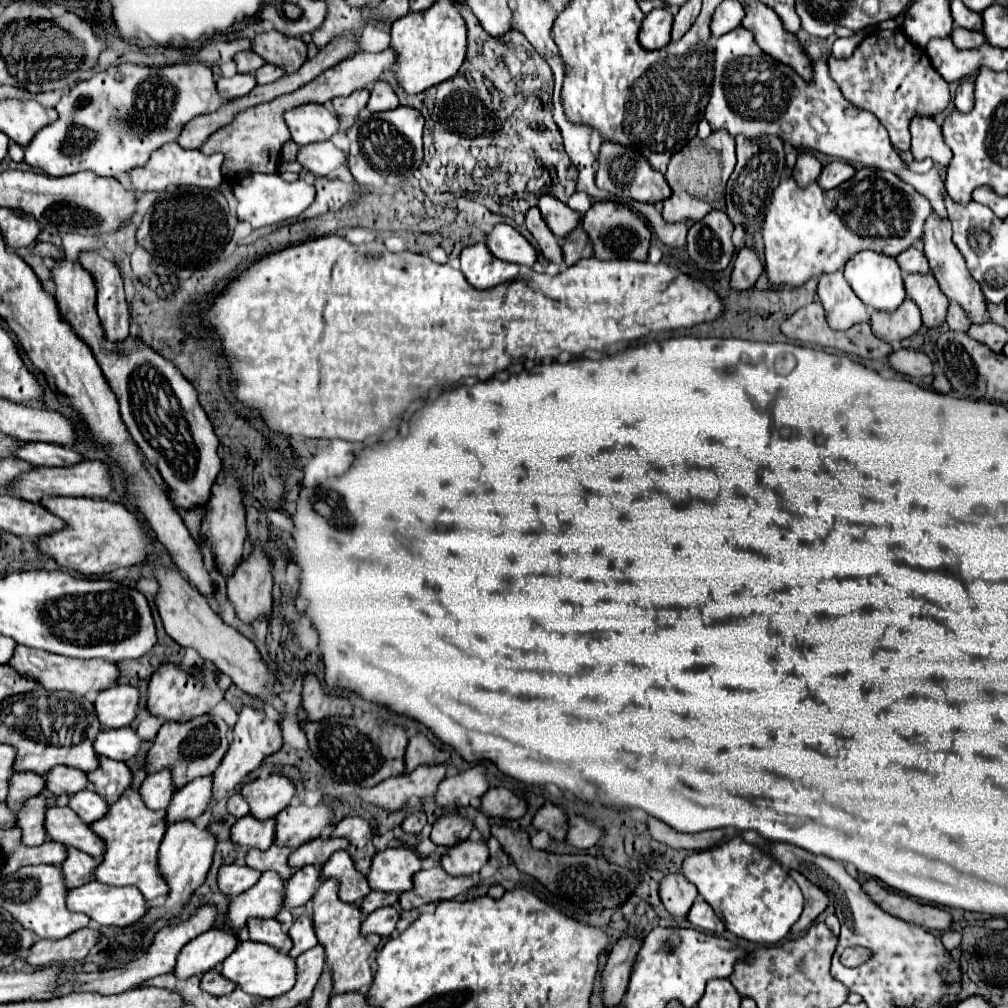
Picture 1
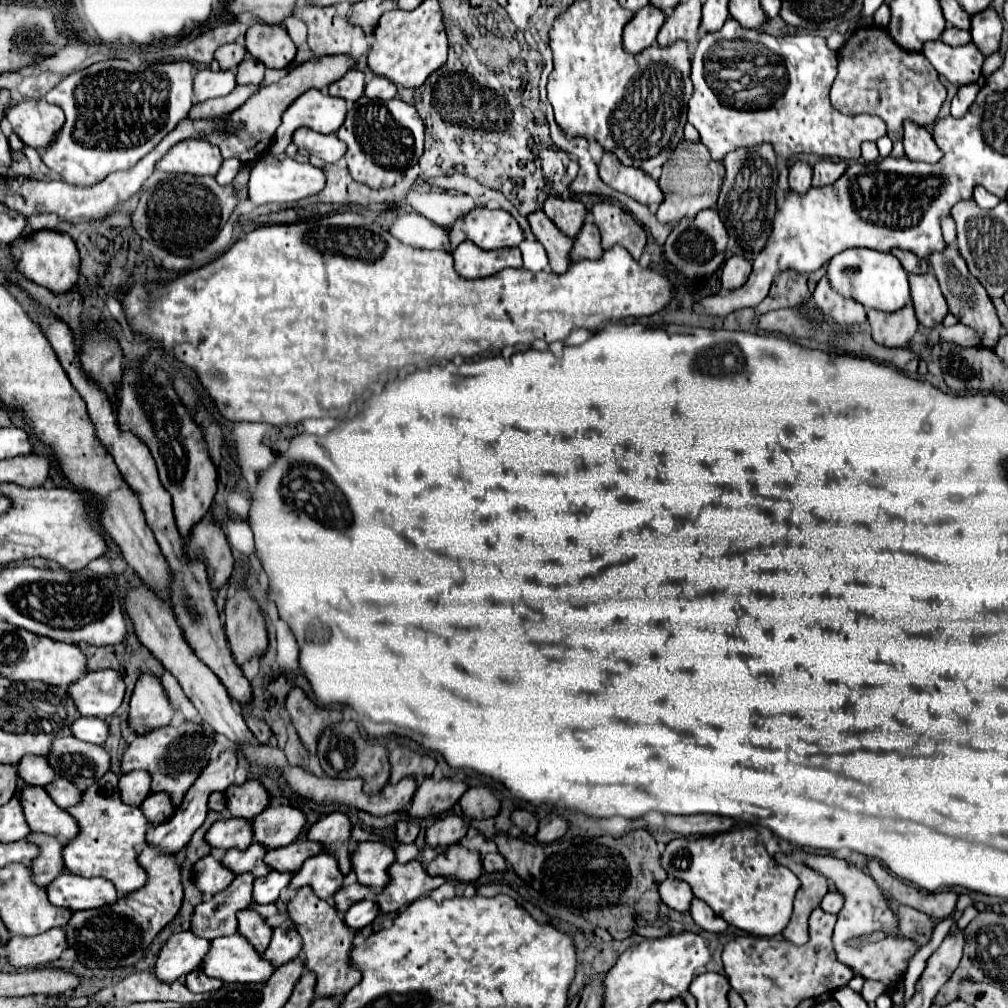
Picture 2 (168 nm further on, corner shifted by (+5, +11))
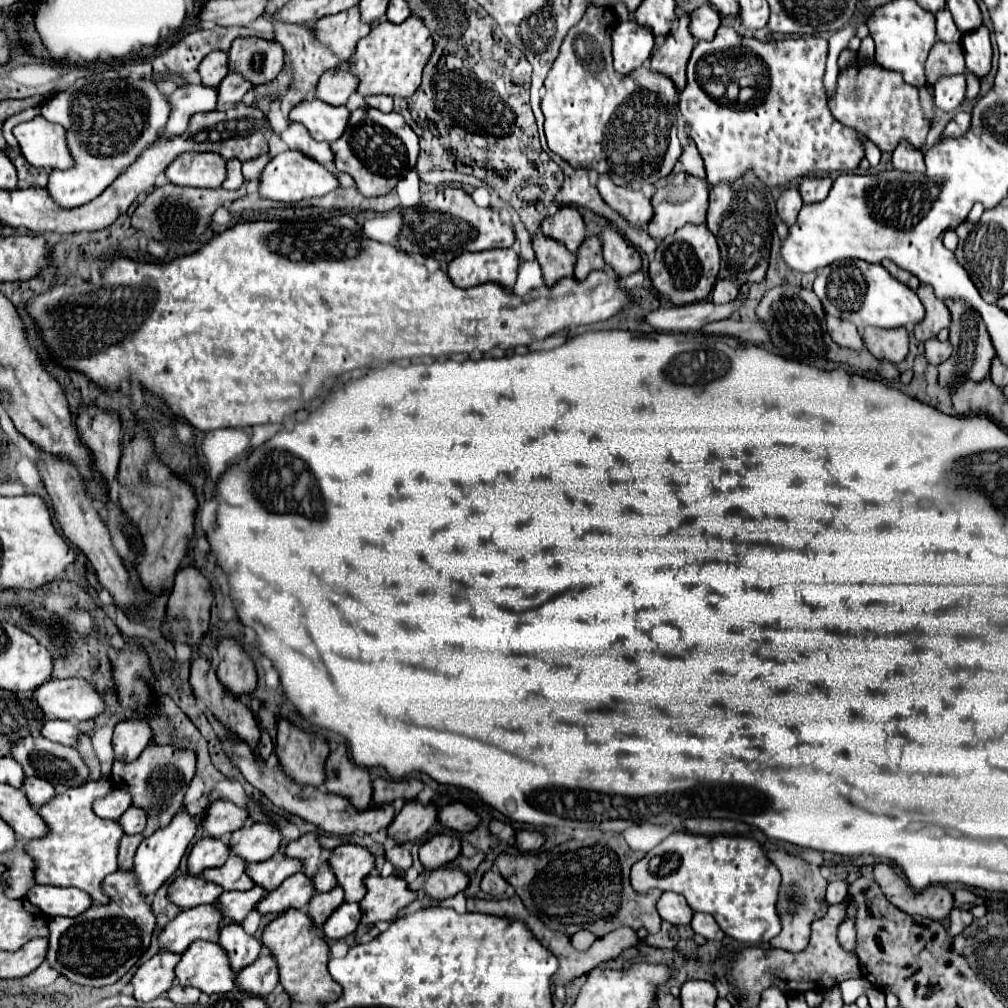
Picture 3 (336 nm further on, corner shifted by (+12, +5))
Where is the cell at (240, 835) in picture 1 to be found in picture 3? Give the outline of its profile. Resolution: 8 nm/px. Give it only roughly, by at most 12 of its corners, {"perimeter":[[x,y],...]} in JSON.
{"perimeter":[[201,838],[189,852],[193,876],[223,866],[227,844],[219,838]]}

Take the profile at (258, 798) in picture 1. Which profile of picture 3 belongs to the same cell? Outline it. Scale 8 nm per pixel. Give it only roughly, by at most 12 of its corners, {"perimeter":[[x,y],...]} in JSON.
{"perimeter":[[227,800],[209,806],[201,826],[211,838],[239,830],[247,812]]}

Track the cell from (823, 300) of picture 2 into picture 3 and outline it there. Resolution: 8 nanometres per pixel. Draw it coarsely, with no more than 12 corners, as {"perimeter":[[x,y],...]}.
{"perimeter":[[827,316],[827,332],[843,348],[863,348],[855,324]]}

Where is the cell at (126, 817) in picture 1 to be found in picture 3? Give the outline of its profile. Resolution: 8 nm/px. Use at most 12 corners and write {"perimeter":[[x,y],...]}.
{"perimeter":[[107,778],[65,790],[25,842],[35,884],[75,886],[107,904],[123,830],[97,818]]}

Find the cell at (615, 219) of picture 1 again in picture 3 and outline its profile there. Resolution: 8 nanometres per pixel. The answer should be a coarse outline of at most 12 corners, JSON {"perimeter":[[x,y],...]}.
{"perimeter":[[605,228],[603,258],[617,278],[641,270],[639,252],[615,228]]}

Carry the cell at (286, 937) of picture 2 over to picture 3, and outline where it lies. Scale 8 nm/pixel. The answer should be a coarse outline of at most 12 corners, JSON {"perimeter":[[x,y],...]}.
{"perimeter":[[269,952],[237,972],[235,986],[255,998],[269,998],[279,984]]}

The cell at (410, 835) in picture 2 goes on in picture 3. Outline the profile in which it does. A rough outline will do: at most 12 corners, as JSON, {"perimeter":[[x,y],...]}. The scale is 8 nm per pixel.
{"perimeter":[[393,846],[385,852],[397,870],[411,866],[411,852],[405,846]]}

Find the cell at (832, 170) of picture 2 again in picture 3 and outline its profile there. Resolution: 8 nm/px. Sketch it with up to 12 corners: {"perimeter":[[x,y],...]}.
{"perimeter":[[803,178],[803,204],[825,200],[831,178]]}

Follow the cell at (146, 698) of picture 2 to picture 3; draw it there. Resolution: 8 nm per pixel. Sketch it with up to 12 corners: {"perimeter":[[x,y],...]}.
{"perimeter":[[143,720],[115,726],[115,760],[135,760],[151,740]]}

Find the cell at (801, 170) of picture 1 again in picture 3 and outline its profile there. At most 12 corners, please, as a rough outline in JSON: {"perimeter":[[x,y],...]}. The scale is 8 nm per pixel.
{"perimeter":[[789,188],[777,200],[777,214],[793,226],[803,202],[797,188]]}

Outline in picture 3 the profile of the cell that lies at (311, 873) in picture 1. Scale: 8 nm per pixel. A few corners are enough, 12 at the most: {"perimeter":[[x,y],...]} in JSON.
{"perimeter":[[255,886],[247,892],[223,892],[215,906],[237,924],[265,896]]}

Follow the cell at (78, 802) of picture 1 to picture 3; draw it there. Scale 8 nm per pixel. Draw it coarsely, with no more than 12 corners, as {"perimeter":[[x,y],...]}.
{"perimeter":[[25,778],[21,788],[33,808],[55,796],[51,782]]}

